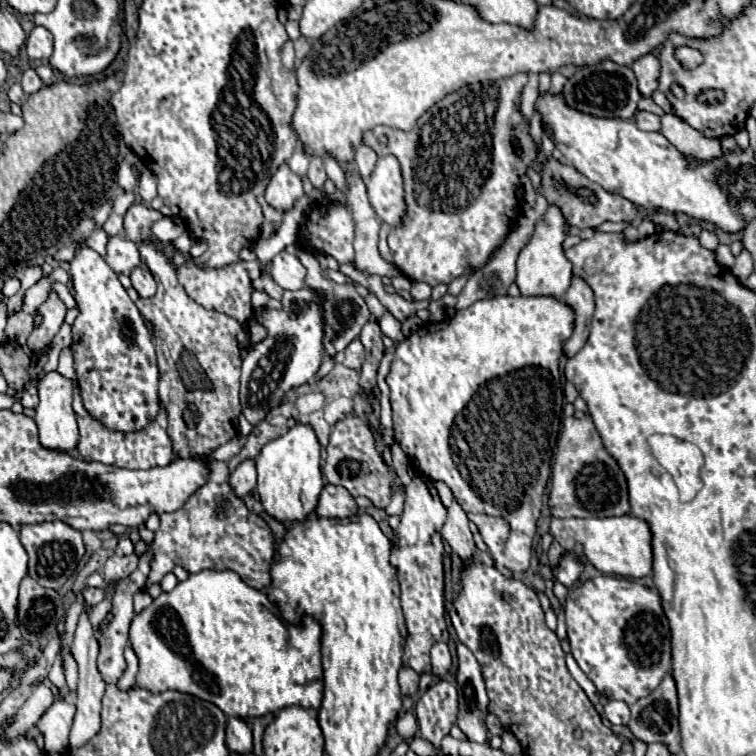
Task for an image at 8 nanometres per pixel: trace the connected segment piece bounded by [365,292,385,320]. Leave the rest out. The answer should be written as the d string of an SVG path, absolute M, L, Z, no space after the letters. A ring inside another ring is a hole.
M369 292L369 296L365 296L365 302L367 302L367 308L369 308L369 312L371 312L371 318L373 318L373 320L379 320L385 308L383 308L383 304L377 300L377 296L375 296L373 292Z

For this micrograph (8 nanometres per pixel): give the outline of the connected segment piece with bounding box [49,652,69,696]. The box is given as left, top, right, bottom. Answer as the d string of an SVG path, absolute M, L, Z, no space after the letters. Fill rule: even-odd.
M57 652L57 658L55 658L55 662L53 662L53 668L51 668L51 672L49 672L49 680L55 684L55 686L59 686L59 690L61 690L61 694L63 696L69 696L69 688L67 688L67 684L65 684L65 666L63 666L63 660L65 656L63 656L63 652Z

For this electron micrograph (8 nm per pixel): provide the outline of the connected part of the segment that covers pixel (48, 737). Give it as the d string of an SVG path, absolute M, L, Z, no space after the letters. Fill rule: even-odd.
M55 700L53 706L37 722L45 736L45 752L65 754L69 750L69 732L75 718L75 704L69 700Z

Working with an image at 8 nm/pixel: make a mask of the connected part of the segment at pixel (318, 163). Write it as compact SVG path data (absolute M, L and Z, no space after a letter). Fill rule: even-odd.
M315 154L309 158L309 172L307 172L307 176L309 176L311 184L317 186L317 188L321 188L323 182L327 180L327 174L323 170L323 160L319 156L315 156Z

